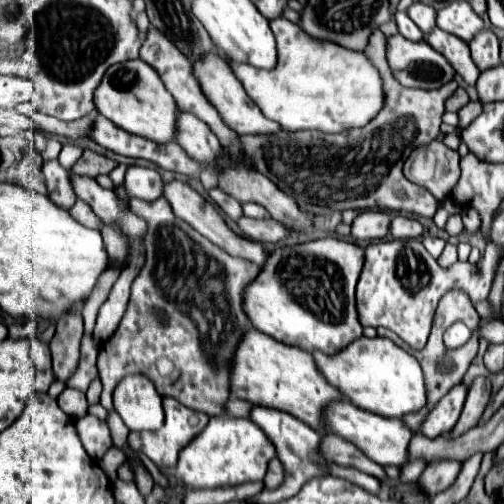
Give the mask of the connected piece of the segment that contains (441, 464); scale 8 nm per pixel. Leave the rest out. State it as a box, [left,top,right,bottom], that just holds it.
[419,459,461,495]

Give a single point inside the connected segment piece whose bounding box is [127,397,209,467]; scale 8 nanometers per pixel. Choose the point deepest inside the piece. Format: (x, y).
(181, 424)

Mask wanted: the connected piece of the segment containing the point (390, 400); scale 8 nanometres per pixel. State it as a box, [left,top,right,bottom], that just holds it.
[313,337,427,417]

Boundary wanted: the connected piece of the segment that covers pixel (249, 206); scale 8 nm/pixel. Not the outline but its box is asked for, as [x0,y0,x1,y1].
[243,203,269,219]

